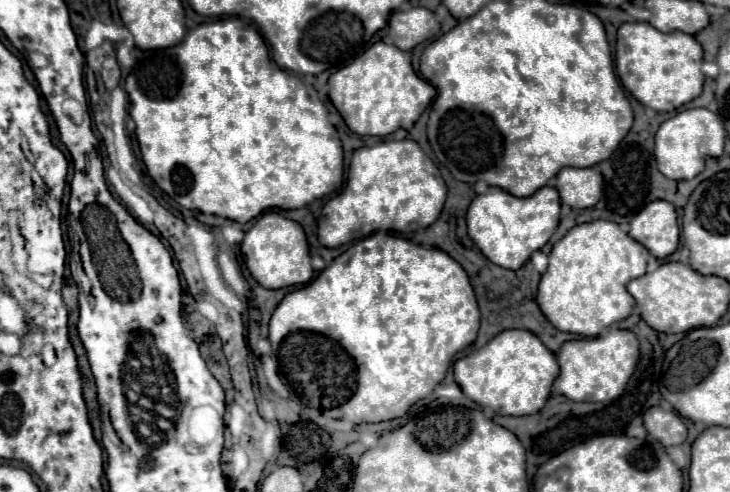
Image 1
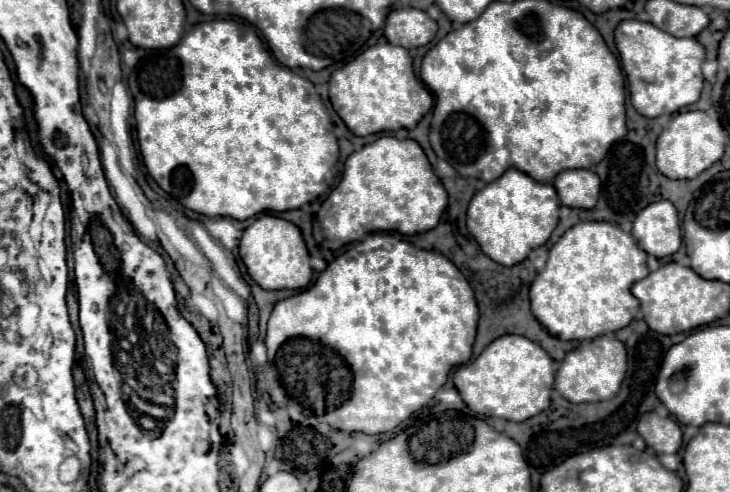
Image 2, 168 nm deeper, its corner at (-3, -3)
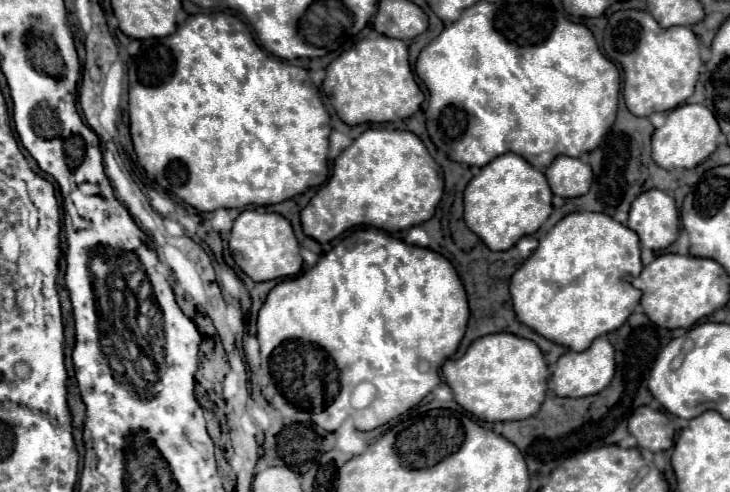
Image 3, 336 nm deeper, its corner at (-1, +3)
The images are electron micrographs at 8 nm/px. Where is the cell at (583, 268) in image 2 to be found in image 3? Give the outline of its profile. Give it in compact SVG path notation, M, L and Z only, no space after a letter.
M597 212L567 214L551 228L551 232L547 232L539 240L537 250L511 276L509 292L517 320L529 326L539 336L555 344L561 344L569 350L575 352L587 350L587 346L591 346L595 338L605 336L623 326L623 322L631 316L631 312L639 304L641 292L623 280L625 274L635 278L643 270L639 252L641 252L639 236L627 226L613 220L611 216Z

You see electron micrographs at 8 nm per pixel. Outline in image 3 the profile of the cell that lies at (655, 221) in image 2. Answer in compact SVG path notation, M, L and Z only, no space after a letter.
M647 190L635 198L629 210L629 224L641 244L651 250L665 250L675 242L679 230L679 212L675 198L663 190Z

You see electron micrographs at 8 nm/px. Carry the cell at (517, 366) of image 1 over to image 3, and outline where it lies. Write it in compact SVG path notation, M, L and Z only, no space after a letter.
M489 334L477 338L461 358L443 364L443 376L455 394L455 402L485 422L523 420L533 416L545 400L549 370L535 342L513 334Z

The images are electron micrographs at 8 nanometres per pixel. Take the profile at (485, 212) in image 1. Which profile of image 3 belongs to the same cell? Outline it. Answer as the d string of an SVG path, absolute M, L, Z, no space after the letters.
M507 152L497 156L467 184L465 188L465 224L473 230L491 250L509 250L519 238L529 236L539 230L539 226L549 218L551 188L541 170L533 168L519 154Z

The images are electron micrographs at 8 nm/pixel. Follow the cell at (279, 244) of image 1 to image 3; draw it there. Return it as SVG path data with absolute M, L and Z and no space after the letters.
M243 210L231 228L229 236L229 250L235 264L253 280L253 282L267 282L275 278L297 276L303 268L303 258L299 254L299 242L293 234L293 228L287 218L273 212L257 212L257 210Z

